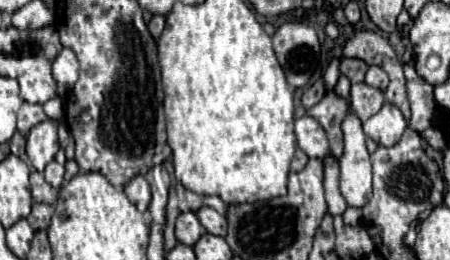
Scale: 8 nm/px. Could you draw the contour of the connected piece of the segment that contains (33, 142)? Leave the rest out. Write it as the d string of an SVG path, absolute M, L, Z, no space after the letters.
M41 121L35 125L29 135L27 135L29 147L27 155L31 159L31 165L41 173L49 161L53 161L55 153L59 151L59 141L57 141L57 125L53 121Z

